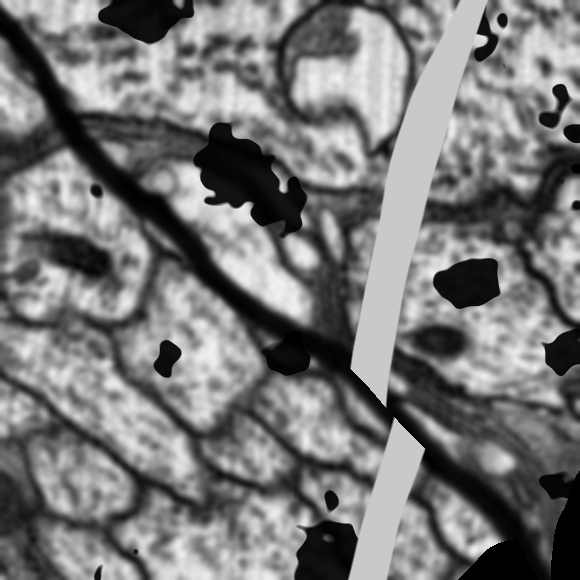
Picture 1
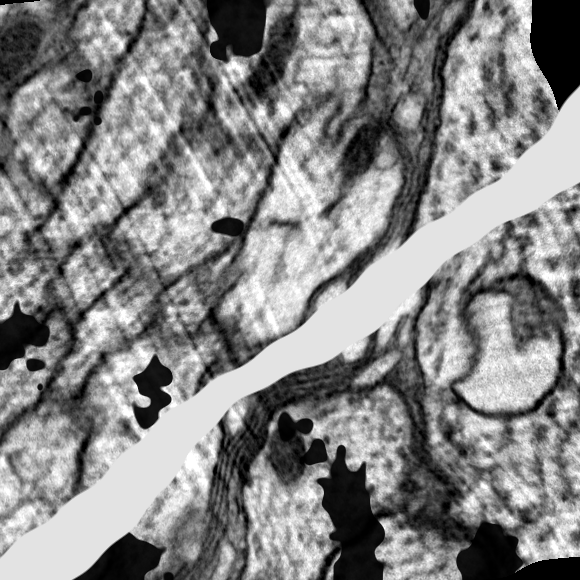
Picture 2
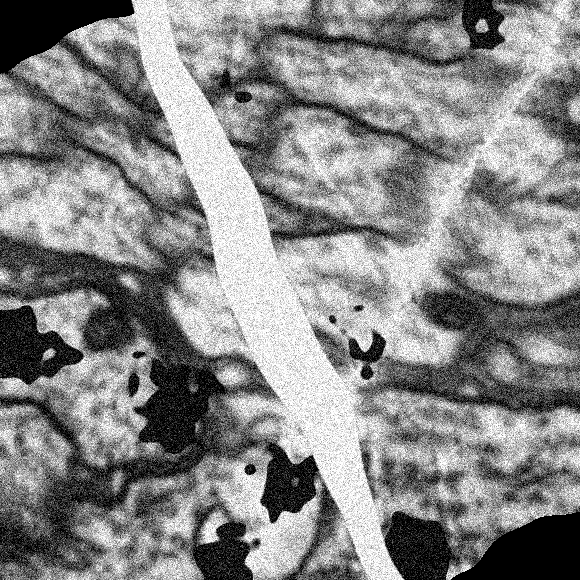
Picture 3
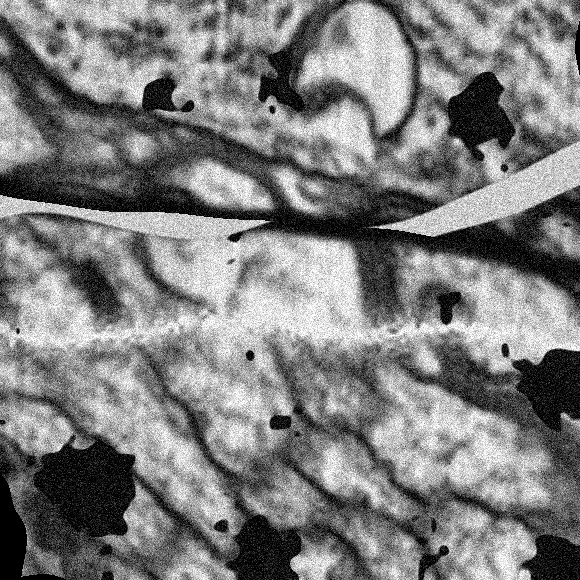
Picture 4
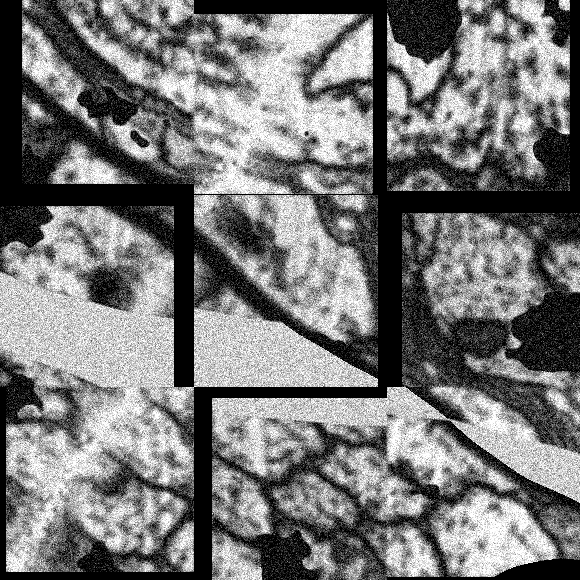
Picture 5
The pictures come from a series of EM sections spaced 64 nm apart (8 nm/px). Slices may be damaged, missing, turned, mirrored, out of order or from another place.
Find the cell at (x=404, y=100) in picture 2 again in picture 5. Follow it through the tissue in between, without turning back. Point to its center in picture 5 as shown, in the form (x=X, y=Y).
(x=180, y=152)

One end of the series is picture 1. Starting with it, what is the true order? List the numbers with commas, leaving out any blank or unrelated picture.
1, 2, 4, 3, 5

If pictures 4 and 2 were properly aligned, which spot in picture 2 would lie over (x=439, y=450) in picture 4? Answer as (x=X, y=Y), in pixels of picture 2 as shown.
(x=128, y=418)

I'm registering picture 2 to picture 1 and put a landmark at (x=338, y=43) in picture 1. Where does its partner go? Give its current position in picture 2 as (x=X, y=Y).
(x=522, y=333)

